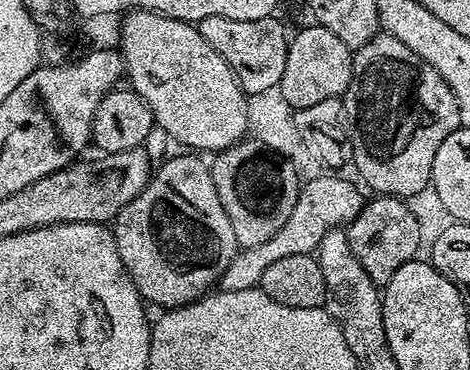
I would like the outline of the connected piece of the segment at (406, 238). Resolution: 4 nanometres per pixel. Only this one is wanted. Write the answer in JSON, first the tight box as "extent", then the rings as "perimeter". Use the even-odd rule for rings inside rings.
{"extent":[347,195,421,287],"perimeter":[[[377,195],[374,201],[366,200],[361,213],[354,217],[347,226],[351,251],[355,251],[355,259],[363,263],[363,271],[371,275],[371,279],[383,287],[403,267],[403,263],[414,260],[418,256],[417,248],[421,245],[421,225],[415,214],[409,210],[410,202],[399,197]]]}

